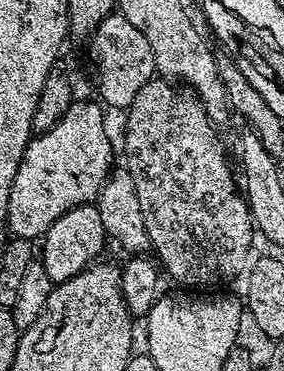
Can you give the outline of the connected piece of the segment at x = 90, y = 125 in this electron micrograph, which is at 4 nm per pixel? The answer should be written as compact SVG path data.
M74 100L73 105L67 107L67 115L63 115L51 131L36 134L23 151L21 161L27 167L30 239L41 239L61 215L77 205L96 202L103 183L114 168L113 145L105 134L106 110L93 101Z

